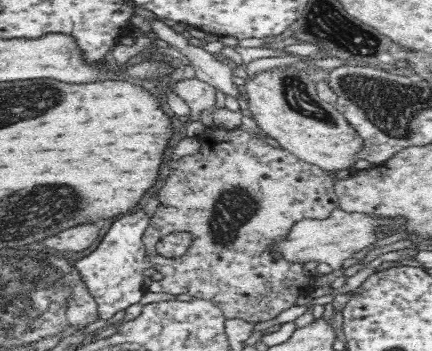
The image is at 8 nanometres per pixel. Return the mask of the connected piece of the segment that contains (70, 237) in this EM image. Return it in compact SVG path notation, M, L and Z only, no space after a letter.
M77 225L73 229L67 229L58 235L47 237L43 240L45 248L53 248L54 251L77 253L91 247L98 238L100 228L96 225Z

